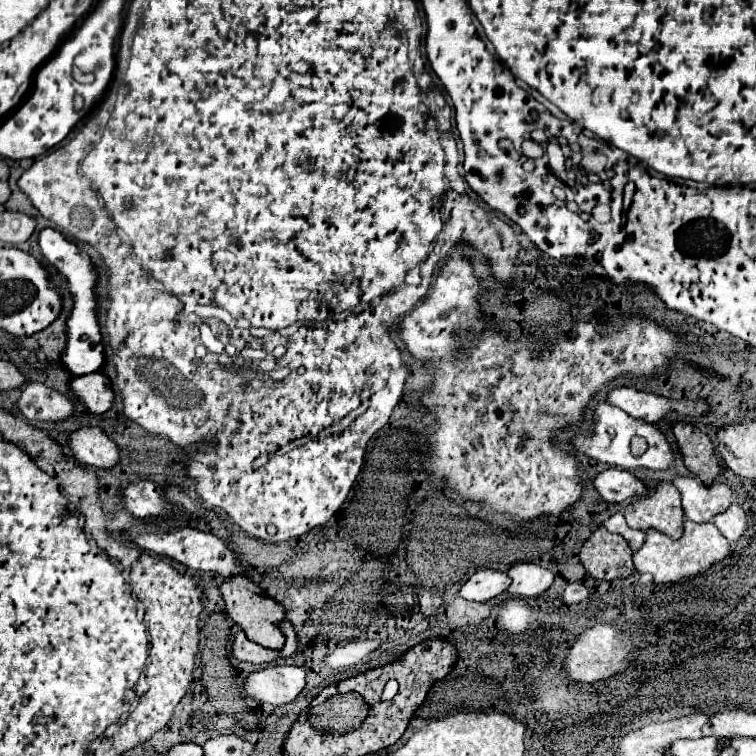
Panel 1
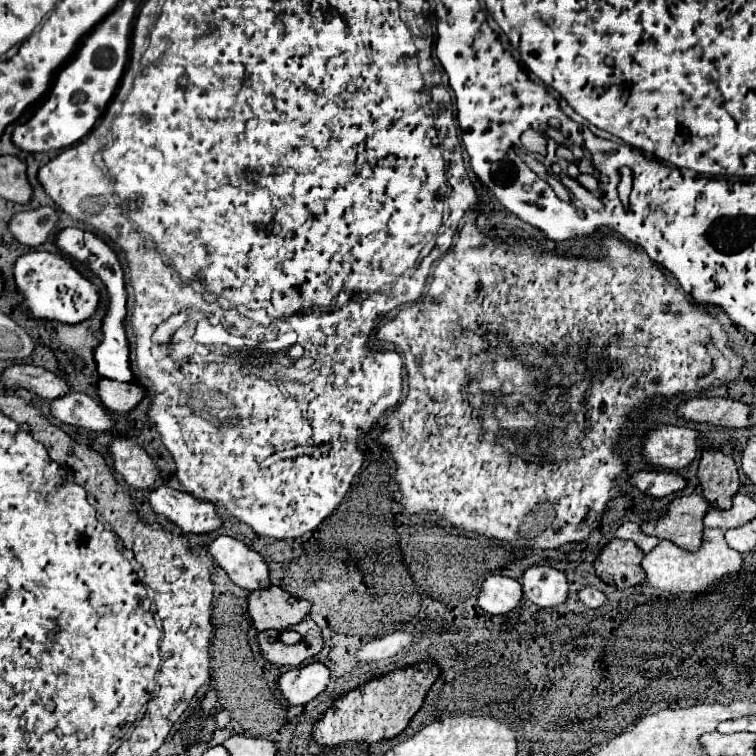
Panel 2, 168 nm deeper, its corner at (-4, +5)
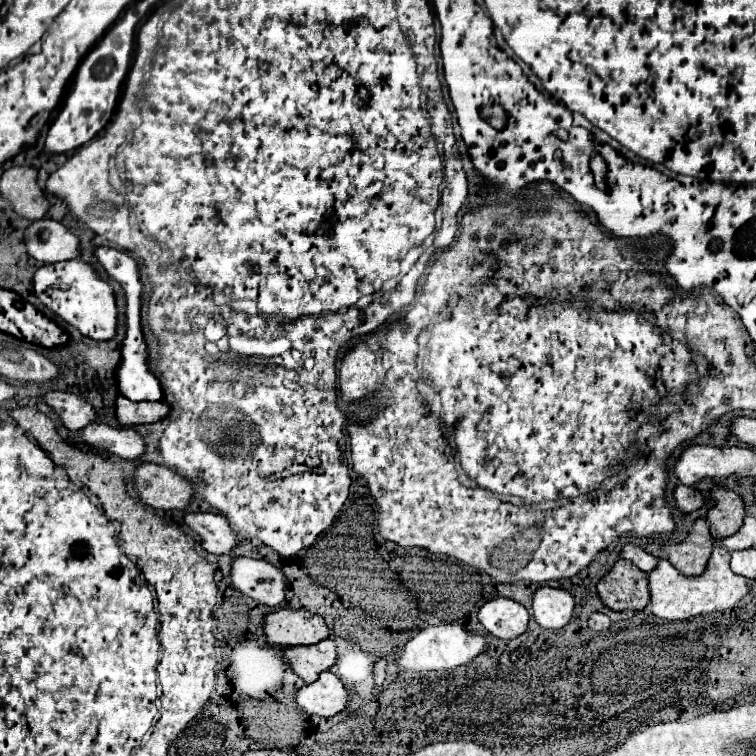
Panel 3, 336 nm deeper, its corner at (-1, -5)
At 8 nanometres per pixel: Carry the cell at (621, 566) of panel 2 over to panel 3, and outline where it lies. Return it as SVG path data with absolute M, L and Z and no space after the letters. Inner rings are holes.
M618 560L610 574L598 582L598 594L614 612L644 610L650 602L646 572L640 572L628 560Z

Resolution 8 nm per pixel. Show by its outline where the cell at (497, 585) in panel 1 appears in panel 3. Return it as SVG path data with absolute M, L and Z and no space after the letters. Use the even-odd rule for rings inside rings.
M494 598L480 608L478 620L492 636L502 640L514 640L522 636L522 632L526 632L530 614L522 604L514 600Z

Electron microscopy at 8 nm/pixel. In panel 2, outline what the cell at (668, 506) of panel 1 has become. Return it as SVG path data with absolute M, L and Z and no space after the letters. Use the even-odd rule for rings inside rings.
M679 496L671 500L667 512L655 522L643 522L641 530L645 534L671 540L683 550L697 550L701 544L703 514L709 508L703 496Z

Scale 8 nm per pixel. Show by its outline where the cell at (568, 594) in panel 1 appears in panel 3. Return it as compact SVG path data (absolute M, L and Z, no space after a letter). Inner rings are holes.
M600 612L592 614L590 620L588 620L588 626L590 626L590 630L594 630L594 632L604 632L604 630L610 628L610 624L612 624L610 618L608 618L606 614L600 614Z

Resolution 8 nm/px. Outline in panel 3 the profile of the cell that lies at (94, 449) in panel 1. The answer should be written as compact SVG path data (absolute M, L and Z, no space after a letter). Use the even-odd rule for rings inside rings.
M140 462L136 468L136 492L154 510L186 510L192 502L194 486L166 466Z

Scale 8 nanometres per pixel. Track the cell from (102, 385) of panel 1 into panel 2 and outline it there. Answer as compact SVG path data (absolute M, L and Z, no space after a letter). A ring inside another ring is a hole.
M101 378L97 382L97 394L107 410L111 412L129 412L143 398L143 388L133 382L117 382Z

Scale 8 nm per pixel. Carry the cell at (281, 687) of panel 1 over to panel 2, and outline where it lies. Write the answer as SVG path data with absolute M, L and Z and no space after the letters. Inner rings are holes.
M311 662L283 672L277 680L277 688L289 704L307 704L325 690L327 682L329 670L321 662Z

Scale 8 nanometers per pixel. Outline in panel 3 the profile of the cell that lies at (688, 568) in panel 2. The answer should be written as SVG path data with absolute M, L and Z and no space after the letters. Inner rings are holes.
M722 546L714 548L708 568L702 576L696 576L696 578L682 576L668 560L660 560L656 570L652 574L648 574L648 582L650 582L650 594L652 594L648 610L654 616L668 620L668 622L692 620L702 614L724 612L728 608L734 608L750 590L748 580L744 580L742 576L738 576L730 570L730 552Z

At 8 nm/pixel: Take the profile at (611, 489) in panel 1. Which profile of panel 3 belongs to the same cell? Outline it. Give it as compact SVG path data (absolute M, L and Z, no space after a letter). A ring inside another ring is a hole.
M684 484L676 486L674 498L676 498L676 506L682 512L694 512L704 506L704 496L694 486L684 486Z

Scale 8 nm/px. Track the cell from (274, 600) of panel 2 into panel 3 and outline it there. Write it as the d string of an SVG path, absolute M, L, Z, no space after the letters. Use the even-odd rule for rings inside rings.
M288 608L268 614L264 632L268 642L278 646L312 646L328 638L328 626L322 616Z

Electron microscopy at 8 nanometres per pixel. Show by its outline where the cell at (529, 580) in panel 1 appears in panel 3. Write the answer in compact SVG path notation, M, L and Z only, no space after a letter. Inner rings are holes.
M542 586L534 592L532 616L542 628L560 632L572 620L572 612L574 598L566 590Z

